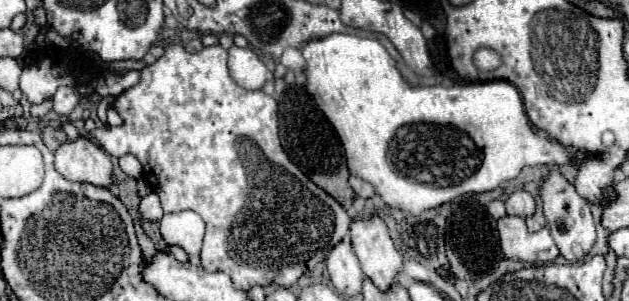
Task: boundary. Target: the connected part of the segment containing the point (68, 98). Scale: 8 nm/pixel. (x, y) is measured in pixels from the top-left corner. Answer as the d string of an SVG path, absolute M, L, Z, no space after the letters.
M69 85L59 87L57 93L53 95L53 111L57 115L67 117L73 111L73 107L77 105L77 101L79 101L79 93L75 87L69 87Z

